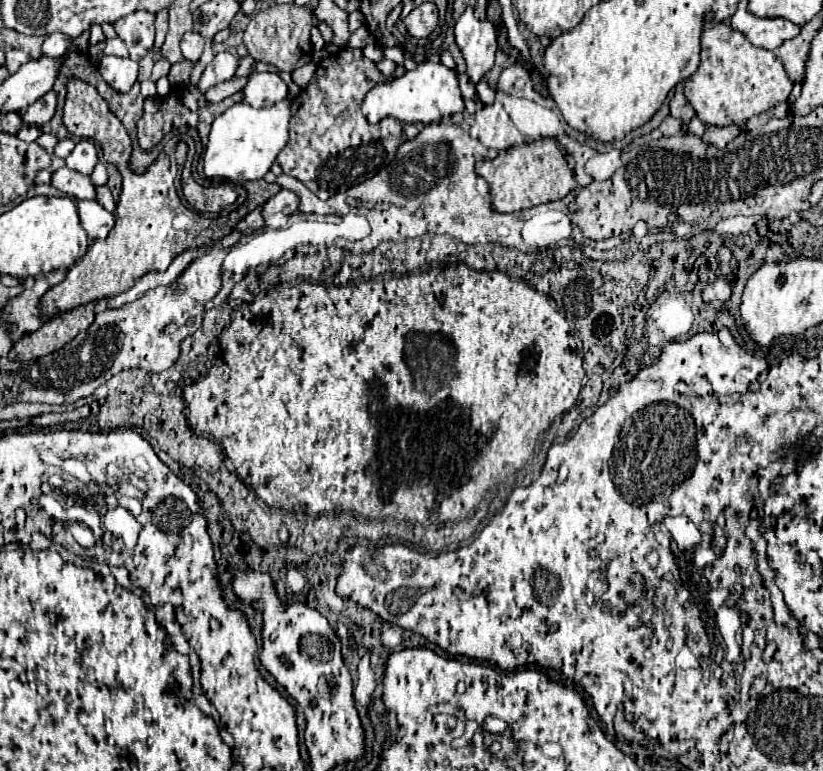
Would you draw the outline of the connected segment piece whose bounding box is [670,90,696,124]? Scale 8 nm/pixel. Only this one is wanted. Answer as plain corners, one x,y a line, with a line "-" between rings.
676,90
674,98
670,100
670,116
680,118
684,124
688,124
688,122
694,118
694,114
696,114
696,112
694,112
692,106
688,104
688,100
684,98
682,90

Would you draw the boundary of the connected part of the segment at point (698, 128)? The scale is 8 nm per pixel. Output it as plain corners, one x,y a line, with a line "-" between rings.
694,118
690,122
690,130
694,134
698,134
706,144
712,144
716,148
724,148
730,140
734,140
744,128
742,126
726,126
726,128
718,128
718,126
710,126
710,124
702,124
698,118

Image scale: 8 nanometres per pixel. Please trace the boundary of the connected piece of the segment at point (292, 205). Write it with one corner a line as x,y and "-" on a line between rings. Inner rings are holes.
280,190
278,194
274,194
264,206
262,206
262,218
266,220
268,216
276,214
276,212
284,212
284,214
294,214
296,212
296,194
292,194
290,190

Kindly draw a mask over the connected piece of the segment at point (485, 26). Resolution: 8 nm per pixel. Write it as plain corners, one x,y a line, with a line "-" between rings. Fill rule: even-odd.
468,8
458,18
454,34
456,44
466,60
466,74
470,82
476,84
494,66
494,54
498,48
494,24
474,18
472,8

